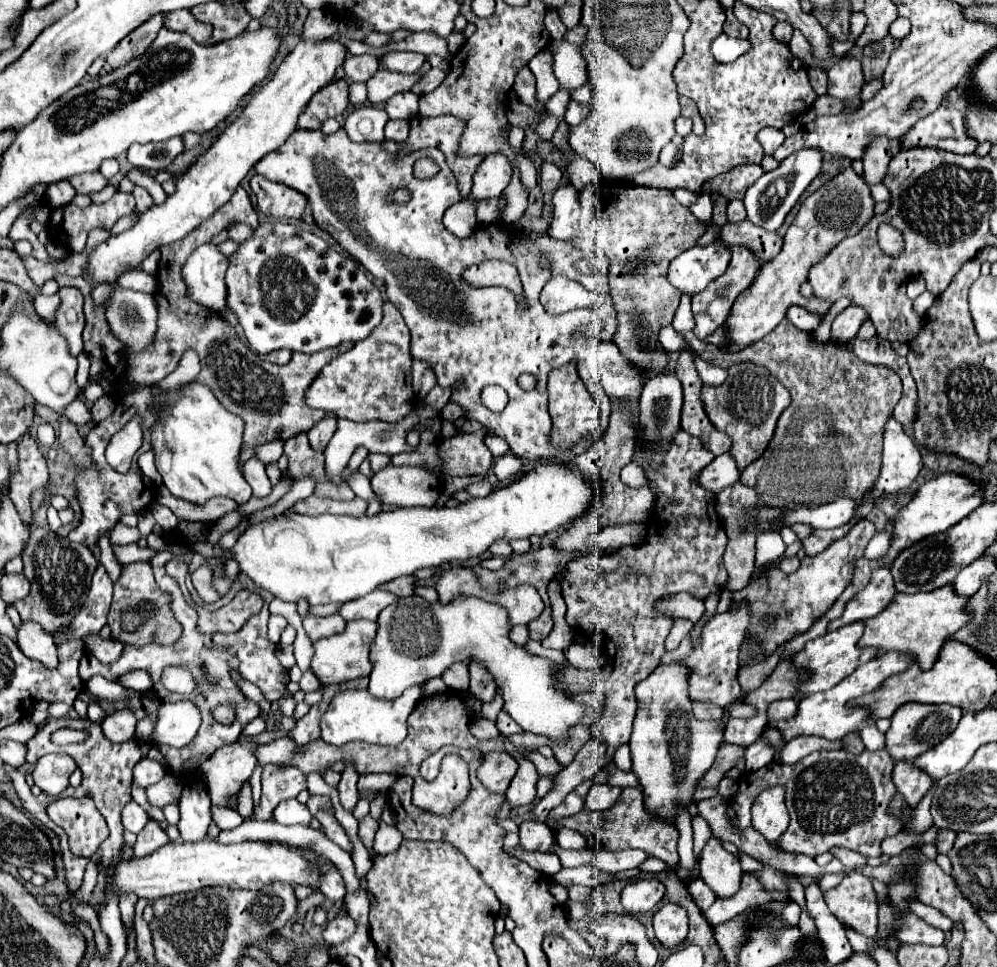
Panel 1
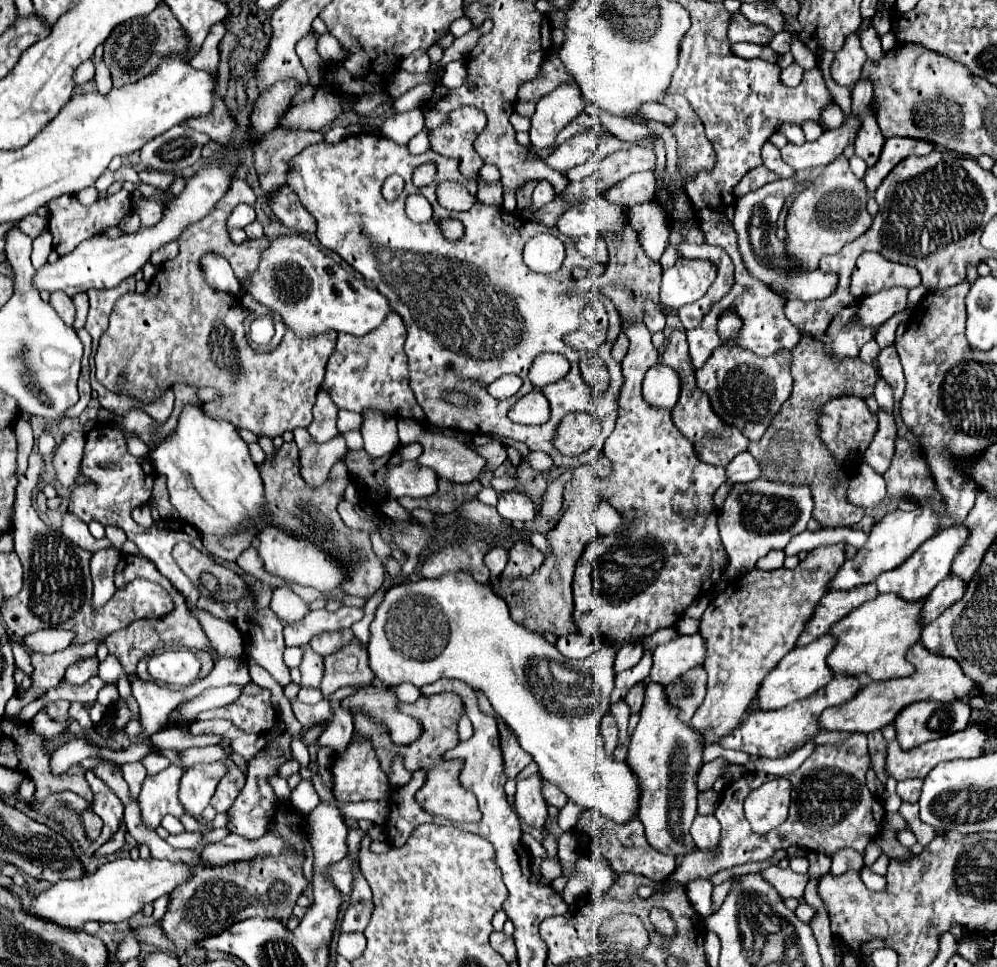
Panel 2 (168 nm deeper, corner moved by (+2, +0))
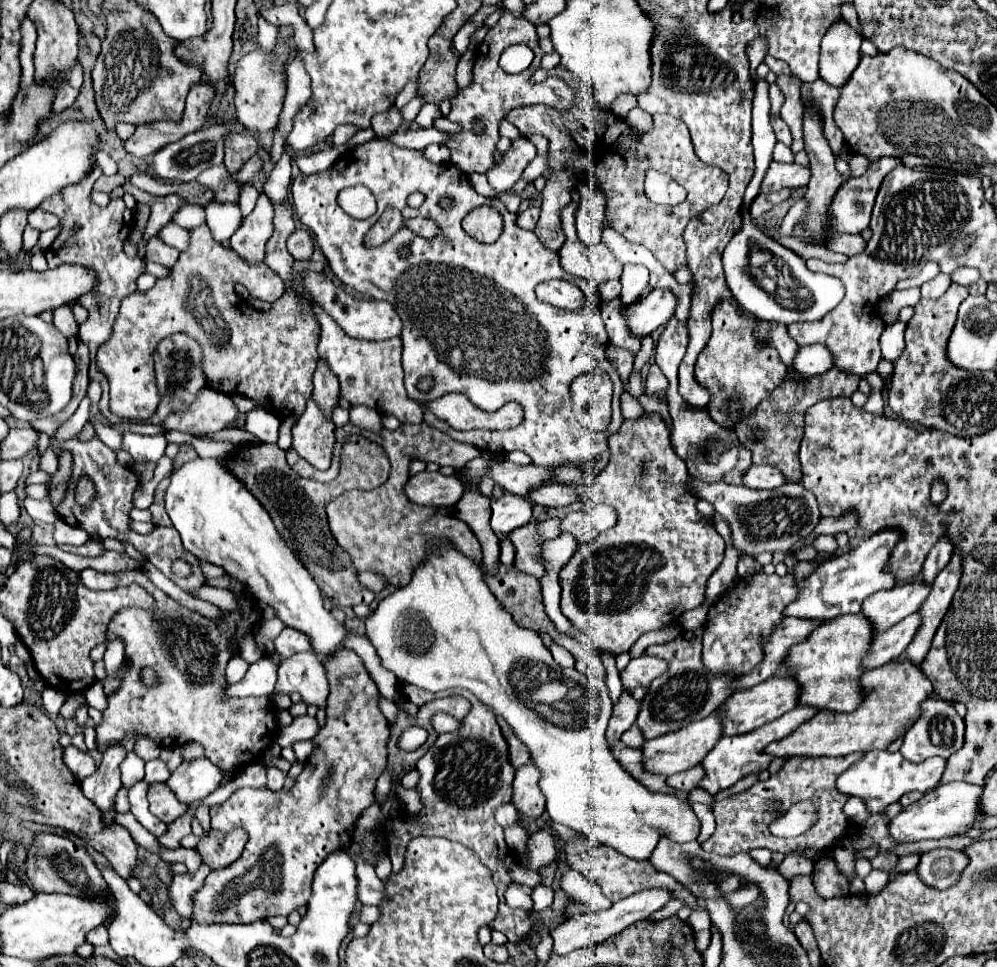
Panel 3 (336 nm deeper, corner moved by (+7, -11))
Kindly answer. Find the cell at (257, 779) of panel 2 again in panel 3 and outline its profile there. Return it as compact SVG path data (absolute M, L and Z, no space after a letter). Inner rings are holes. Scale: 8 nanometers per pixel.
M234 828L232 832L216 832L210 830L210 836L197 845L202 862L210 866L210 870L226 868L242 856L248 834L242 828Z

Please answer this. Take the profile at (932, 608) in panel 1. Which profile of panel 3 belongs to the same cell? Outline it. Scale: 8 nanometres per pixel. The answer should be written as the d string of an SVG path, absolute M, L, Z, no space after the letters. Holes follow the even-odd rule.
M860 614L856 616L836 616L832 620L822 622L818 628L810 632L810 636L794 644L784 658L786 672L800 684L798 704L812 706L816 710L830 712L852 712L858 708L864 692L860 688L860 660L868 654L868 644L872 642L872 630Z

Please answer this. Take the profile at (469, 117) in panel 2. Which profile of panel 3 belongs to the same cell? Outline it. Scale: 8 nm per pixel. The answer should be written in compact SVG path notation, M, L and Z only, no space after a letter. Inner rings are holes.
M470 174L470 184L482 196L496 196L496 192L490 188L490 184L488 184L488 180L486 180L484 174Z

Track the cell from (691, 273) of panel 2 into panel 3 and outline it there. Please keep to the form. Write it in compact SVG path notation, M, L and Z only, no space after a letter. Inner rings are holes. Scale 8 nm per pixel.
M652 290L642 300L622 308L626 326L636 338L650 336L658 326L664 326L668 316L674 316L674 310L676 298L670 294L670 290Z

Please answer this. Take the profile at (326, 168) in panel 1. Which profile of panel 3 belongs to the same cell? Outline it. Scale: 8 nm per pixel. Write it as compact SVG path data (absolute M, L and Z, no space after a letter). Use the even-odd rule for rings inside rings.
M374 138L374 140L358 146L358 156L350 154L350 156L340 158L328 172L320 172L320 174L314 174L314 176L300 174L292 184L292 200L294 200L294 208L296 208L300 222L306 224L310 232L314 232L316 242L320 244L324 256L328 258L332 272L344 284L354 288L356 292L362 292L362 294L376 298L376 300L388 300L400 312L400 318L404 320L402 364L404 364L404 372L406 372L408 398L420 402L420 404L428 404L432 400L442 398L444 394L462 392L474 402L474 406L478 406L484 412L496 412L498 408L502 408L510 400L524 404L524 422L518 428L512 428L512 430L460 432L460 430L446 426L444 420L432 416L426 410L424 420L428 424L432 424L434 428L440 428L442 432L446 432L448 436L452 436L458 442L476 444L476 448L486 450L486 452L504 454L504 452L512 452L512 450L522 450L532 458L532 464L538 464L538 466L560 466L560 464L568 464L568 462L574 462L574 460L594 460L602 452L608 450L608 436L620 430L624 416L620 412L622 382L620 382L614 366L606 360L608 336L604 332L604 324L602 324L602 318L600 318L600 298L596 298L596 302L584 300L582 308L576 310L576 312L562 310L562 308L556 308L552 304L540 302L534 294L534 288L540 282L552 280L552 278L568 280L568 282L580 286L580 290L584 294L592 294L592 290L588 288L586 280L580 280L576 276L568 276L568 272L564 272L560 268L558 254L544 248L544 244L536 238L534 232L524 232L522 228L516 228L516 214L508 212L506 206L498 198L480 196L472 188L472 184L468 182L466 174L456 164L452 164L452 162L436 164L436 162L430 162L424 156L422 150L402 148L402 146L392 144L386 138ZM354 184L366 186L378 202L376 214L366 218L366 220L350 218L346 212L342 212L342 208L336 202L338 192L342 188L348 188L348 186L354 186ZM414 191L421 191L426 196L424 204L418 209L410 208L406 204L406 198ZM444 197L450 200L450 206L440 210L439 203ZM484 204L496 208L502 214L502 218L506 218L506 226L504 226L502 236L492 244L482 244L482 242L470 238L460 226L462 218L470 210L484 206ZM386 206L400 208L404 218L430 218L442 228L442 232L436 238L428 240L428 238L414 234L408 228L400 228L384 244L376 248L366 248L362 244L362 236L372 228L372 224L378 220L378 216L381 216L383 208ZM404 246L409 248L409 254L403 259L400 255L400 249ZM596 368L604 370L614 384L611 421L606 432L594 432L594 430L580 426L580 422L574 418L572 404L570 404L570 384L572 384L572 380L576 376L590 372L590 370L596 370ZM422 376L434 376L436 378L436 386L426 394L416 388L416 384Z

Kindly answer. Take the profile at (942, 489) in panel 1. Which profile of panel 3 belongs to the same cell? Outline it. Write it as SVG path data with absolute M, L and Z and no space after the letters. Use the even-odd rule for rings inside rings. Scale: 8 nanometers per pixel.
M882 530L866 538L858 548L822 562L808 578L798 582L798 598L790 602L782 614L802 620L830 620L832 616L840 614L858 614L860 604L870 594L896 586L894 576L886 574L884 568L888 564L888 556L898 542L900 534L896 530Z

